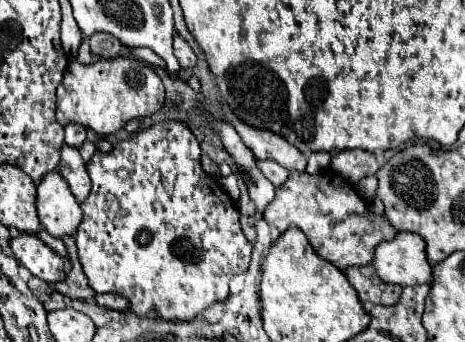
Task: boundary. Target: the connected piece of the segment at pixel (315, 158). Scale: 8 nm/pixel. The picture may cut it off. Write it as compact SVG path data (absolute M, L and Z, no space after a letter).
M313 152L308 158L308 174L319 174L330 169L332 155L327 152Z

